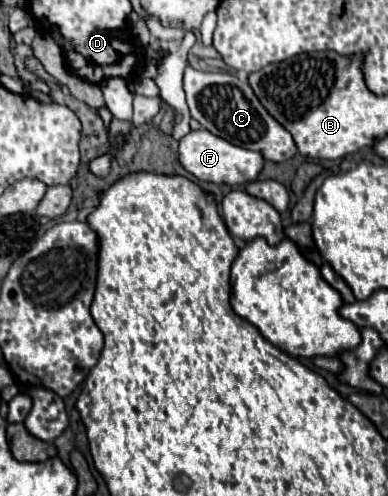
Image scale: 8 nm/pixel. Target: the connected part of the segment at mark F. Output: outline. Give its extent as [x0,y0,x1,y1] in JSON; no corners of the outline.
[179,130,265,186]

